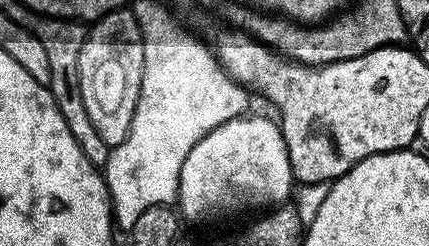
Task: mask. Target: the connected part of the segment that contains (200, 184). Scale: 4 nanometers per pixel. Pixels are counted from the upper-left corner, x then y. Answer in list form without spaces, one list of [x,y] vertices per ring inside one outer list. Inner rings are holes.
[[[250,116],[234,117],[216,127],[188,151],[188,159],[184,159],[184,167],[180,167],[176,202],[185,220],[186,217],[190,221],[218,217],[249,205],[277,207],[291,200],[296,182],[279,122]]]

